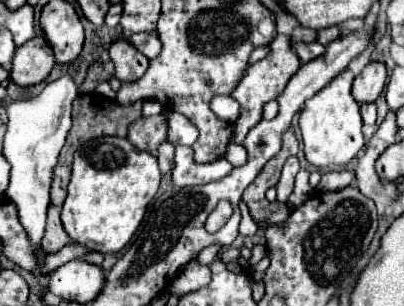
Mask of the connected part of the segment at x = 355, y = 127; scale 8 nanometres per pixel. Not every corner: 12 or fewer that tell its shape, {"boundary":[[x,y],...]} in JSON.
{"boundary":[[345,70],[307,100],[305,158],[345,166],[365,148]]}

